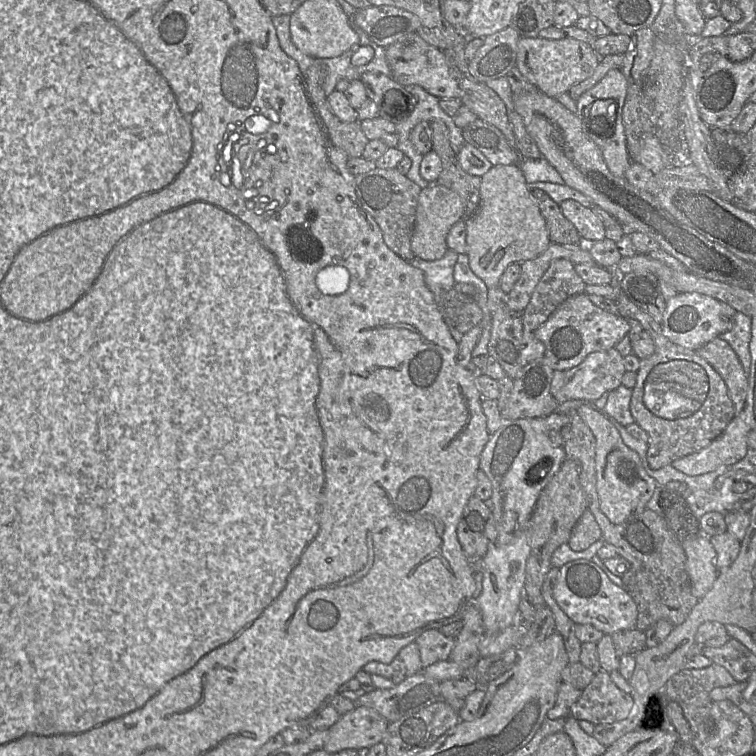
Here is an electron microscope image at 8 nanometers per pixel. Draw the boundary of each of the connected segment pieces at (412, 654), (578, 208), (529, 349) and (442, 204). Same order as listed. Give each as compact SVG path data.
M412 642L403 647L389 664L371 661L362 668L368 674L377 674L400 684L406 678L423 671L419 647Z
M572 199L559 204L563 215L574 225L582 241L592 243L605 239L605 228L600 216L592 208Z
M566 259L552 260L548 269L545 271L535 289L533 290L529 303L521 314L523 325L523 345L521 350L522 366L544 357L545 346L535 336L535 330L542 325L549 316L561 305L567 298L584 293L585 283L574 270L574 264Z
M430 183L421 189L416 208L416 218L411 237L411 251L420 259L441 259L448 250L446 237L451 227L463 219L464 206L459 195L438 183Z

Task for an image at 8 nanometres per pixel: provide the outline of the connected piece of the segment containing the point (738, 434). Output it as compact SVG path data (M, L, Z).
M744 410L735 415L721 435L714 439L708 446L698 452L674 460L671 465L682 473L689 476L706 474L721 466L727 466L742 460L748 450L747 436L751 427L745 421Z

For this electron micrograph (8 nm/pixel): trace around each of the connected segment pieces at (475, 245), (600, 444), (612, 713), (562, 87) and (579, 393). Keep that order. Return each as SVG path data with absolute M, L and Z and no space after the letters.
M519 164L492 166L481 177L480 202L476 212L465 219L469 266L487 289L499 287L500 277L512 263L522 263L542 254L550 245L546 222L535 199L531 196Z
M582 405L577 414L591 429L596 439L596 488L600 509L611 523L621 524L629 517L647 509L646 505L658 483L647 474L639 455L623 442L618 429L602 411Z
M601 670L582 690L580 698L571 707L570 715L576 720L586 720L596 726L626 719L632 707L632 696L620 690L609 673Z
M520 37L517 43L516 67L519 72L551 98L567 93L572 86L591 77L599 62L600 56L589 44L573 38L549 40Z
M615 347L590 353L579 365L565 371L564 384L559 392L554 395L554 398L558 404L569 400L583 400L592 403L605 392L616 389L621 384L625 372L623 357Z

